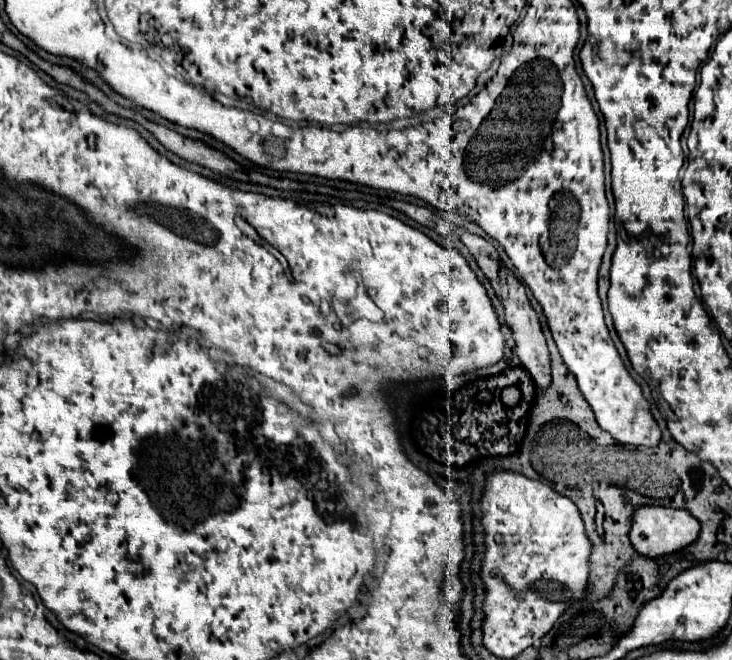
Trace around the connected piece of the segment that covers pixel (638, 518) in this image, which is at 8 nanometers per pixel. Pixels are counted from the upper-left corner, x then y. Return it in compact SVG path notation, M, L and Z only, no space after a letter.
M642 506L634 512L630 542L638 554L646 558L658 558L690 546L698 538L698 532L700 532L700 524L688 510L674 510L664 506Z

